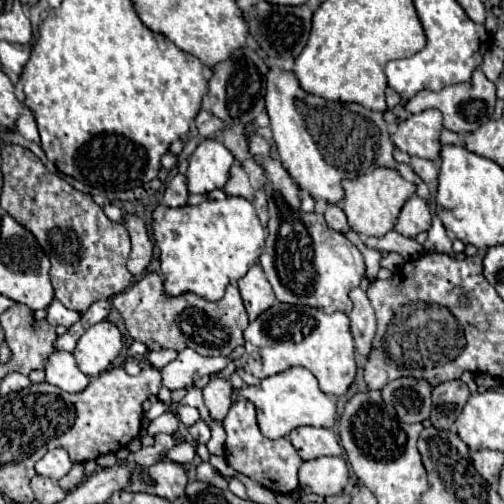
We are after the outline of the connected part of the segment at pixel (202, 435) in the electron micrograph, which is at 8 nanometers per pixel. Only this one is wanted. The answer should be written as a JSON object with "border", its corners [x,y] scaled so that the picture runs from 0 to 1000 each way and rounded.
{"border":[[[403,835],[387,839],[387,843],[375,851],[375,859],[379,859],[379,867],[383,867],[387,879],[411,879],[415,867],[419,867],[419,851],[415,851]]]}

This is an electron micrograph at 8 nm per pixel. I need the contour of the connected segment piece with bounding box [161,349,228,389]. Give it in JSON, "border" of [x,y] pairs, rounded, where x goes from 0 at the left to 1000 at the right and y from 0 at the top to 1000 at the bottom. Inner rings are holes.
{"border":[[[363,692],[351,700],[347,716],[327,724],[323,736],[323,764],[331,772],[359,772],[395,748],[415,748],[452,724],[452,710],[444,706],[409,708],[379,696]]]}

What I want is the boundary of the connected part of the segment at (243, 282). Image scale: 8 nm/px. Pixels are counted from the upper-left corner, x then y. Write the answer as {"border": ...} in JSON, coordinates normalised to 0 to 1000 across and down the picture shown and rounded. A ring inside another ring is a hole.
{"border":[[[502,526],[486,550],[470,558],[486,613],[494,621],[494,637],[506,637],[530,609],[546,601],[546,585],[538,577],[538,565],[530,562],[522,534],[514,526]]]}

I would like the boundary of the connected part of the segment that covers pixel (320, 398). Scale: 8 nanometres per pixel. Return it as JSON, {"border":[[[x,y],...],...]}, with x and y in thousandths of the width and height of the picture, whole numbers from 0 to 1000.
{"border":[[[577,728],[550,744],[526,748],[518,752],[514,764],[474,772],[474,784],[482,784],[506,804],[514,851],[530,871],[558,871],[597,843],[653,851],[665,839],[665,792],[633,776],[633,764],[625,760],[625,748],[617,744],[617,736],[601,728]]]}

